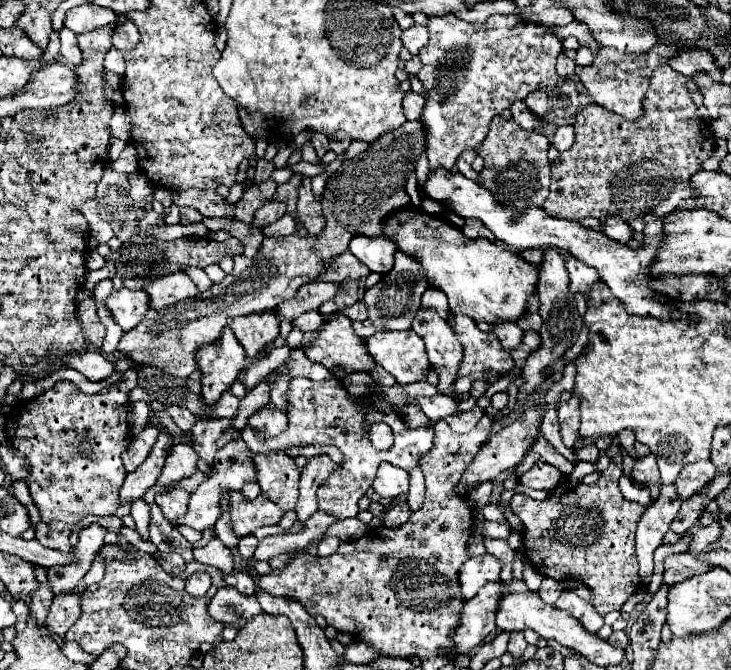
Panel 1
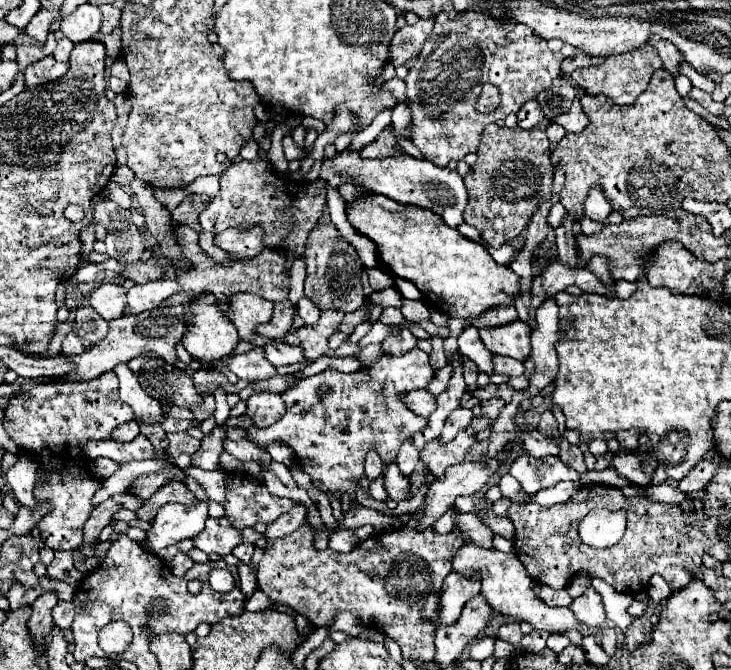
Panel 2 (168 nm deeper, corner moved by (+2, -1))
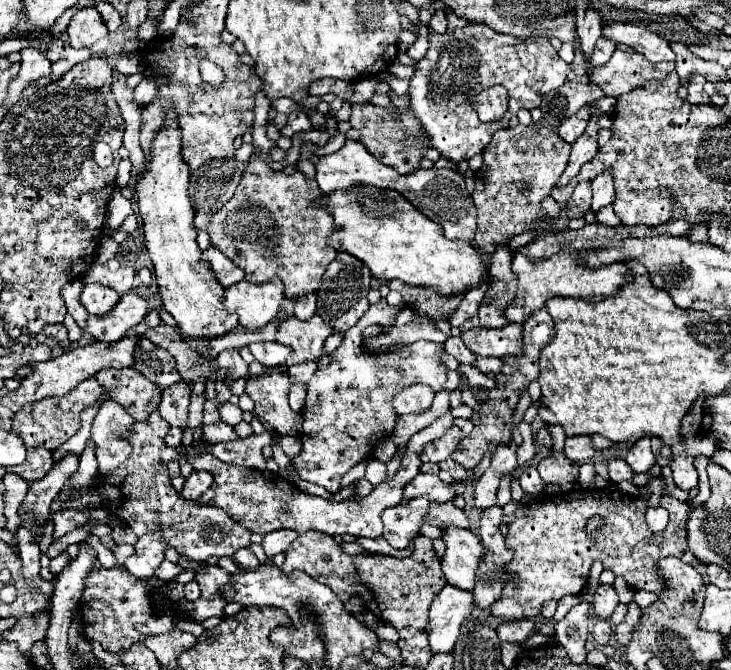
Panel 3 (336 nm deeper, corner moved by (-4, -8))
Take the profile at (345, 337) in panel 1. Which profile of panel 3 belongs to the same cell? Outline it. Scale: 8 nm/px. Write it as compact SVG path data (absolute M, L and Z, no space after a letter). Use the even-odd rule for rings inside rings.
M312 316L312 320L308 322L302 322L298 318L288 318L286 322L282 322L276 342L294 350L290 360L286 360L286 366L306 360L318 360L324 354L324 340L332 332L332 324L322 320L322 316Z

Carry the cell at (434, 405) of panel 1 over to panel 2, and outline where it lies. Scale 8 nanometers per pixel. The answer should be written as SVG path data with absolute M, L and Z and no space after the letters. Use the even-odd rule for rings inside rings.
M426 389L410 391L410 393L404 397L404 403L408 405L410 411L414 411L414 413L420 415L420 417L428 417L430 413L436 411L436 397L434 397L432 393L428 393Z

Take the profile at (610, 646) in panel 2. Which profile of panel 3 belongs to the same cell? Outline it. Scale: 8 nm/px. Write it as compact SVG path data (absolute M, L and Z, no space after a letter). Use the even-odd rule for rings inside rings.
M604 620L604 622L596 622L592 626L592 640L596 642L596 646L606 646L612 638L612 622Z

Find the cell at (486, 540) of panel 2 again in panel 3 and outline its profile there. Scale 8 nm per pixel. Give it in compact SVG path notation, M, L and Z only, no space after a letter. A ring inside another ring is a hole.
M452 502L444 504L430 504L430 516L426 520L432 526L458 526L458 528L470 528L468 514L460 508L456 508Z

